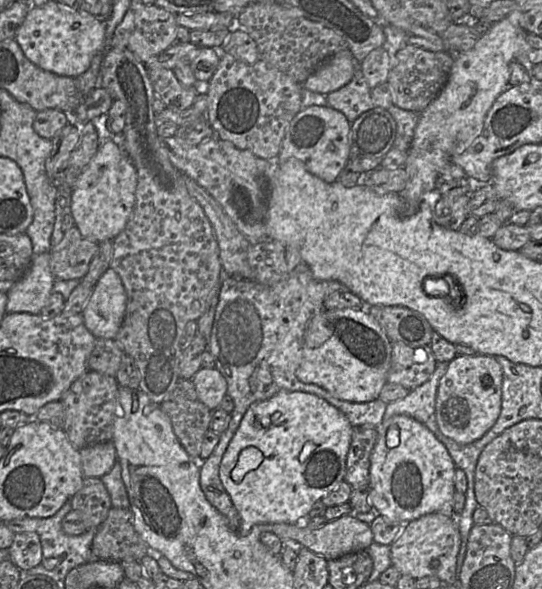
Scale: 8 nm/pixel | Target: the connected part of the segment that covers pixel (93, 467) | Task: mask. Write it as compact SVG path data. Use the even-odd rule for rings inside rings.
M113 441L87 446L79 451L85 477L102 477L112 470L117 460Z

